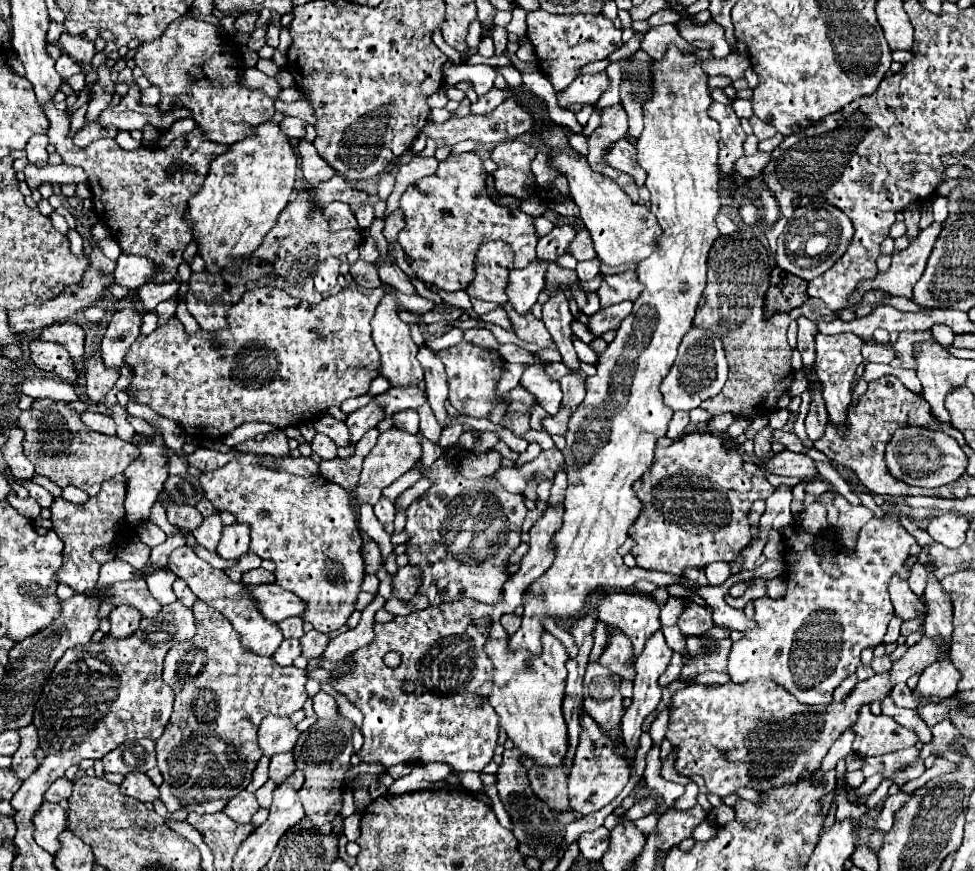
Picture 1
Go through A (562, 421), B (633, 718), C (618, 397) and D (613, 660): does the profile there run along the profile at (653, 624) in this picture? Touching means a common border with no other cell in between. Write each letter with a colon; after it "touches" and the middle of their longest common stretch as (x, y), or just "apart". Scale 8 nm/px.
A: apart
B: touches (644, 645)
C: touches (619, 590)
D: touches (631, 644)

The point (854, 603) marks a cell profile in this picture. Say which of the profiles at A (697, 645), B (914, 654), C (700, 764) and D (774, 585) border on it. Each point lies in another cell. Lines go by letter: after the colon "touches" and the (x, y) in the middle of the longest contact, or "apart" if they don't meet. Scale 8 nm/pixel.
A: touches (728, 657)
B: apart
C: touches (783, 689)
D: touches (785, 590)

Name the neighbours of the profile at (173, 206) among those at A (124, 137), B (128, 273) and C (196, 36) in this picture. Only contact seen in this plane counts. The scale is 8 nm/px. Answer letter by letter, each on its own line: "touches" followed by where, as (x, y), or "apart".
A: touches (123, 147)
B: touches (143, 257)
C: touches (211, 138)

